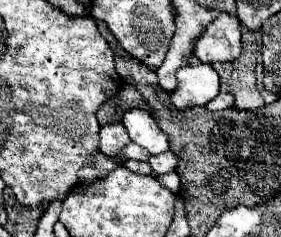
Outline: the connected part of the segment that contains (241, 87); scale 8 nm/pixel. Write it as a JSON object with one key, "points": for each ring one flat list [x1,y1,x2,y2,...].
{"points":[[248,53,232,63,212,65,220,75,220,93,234,95,234,109,252,111,264,107,264,99,256,89,256,75,254,75,256,57,258,53]]}

